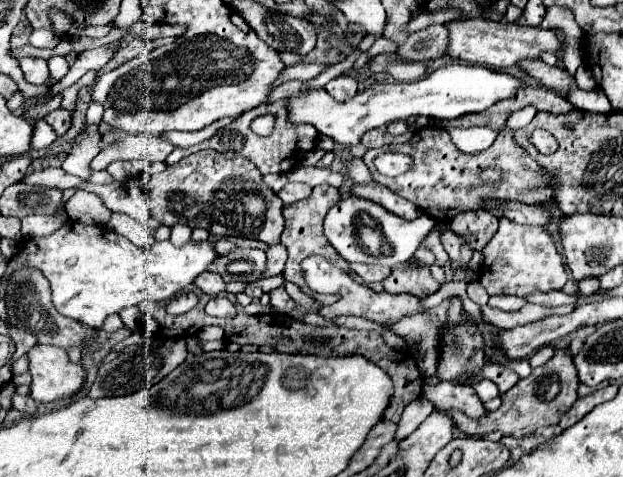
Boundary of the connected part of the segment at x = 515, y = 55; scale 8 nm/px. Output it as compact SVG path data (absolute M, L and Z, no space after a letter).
M465 19L453 21L449 25L451 43L447 53L453 59L461 59L473 65L487 65L493 69L517 65L523 59L541 59L541 53L555 53L559 55L563 49L563 41L557 37L555 31L543 27L527 27L517 23L505 21L489 21L489 19Z

